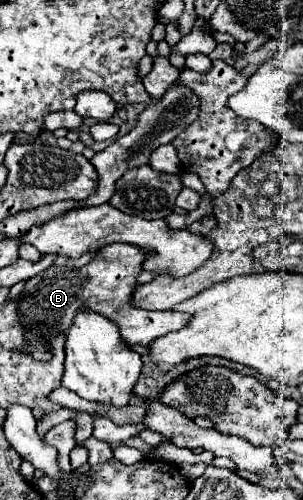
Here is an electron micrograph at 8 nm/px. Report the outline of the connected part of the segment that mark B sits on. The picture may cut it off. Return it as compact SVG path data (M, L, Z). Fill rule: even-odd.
M113 243L113 245L103 247L101 251L95 251L93 259L81 269L51 265L47 271L27 279L25 289L19 293L19 299L17 299L19 321L21 321L23 329L25 329L25 343L23 343L23 347L19 351L31 353L39 361L51 359L51 353L47 351L47 347L49 347L47 343L53 339L53 335L67 333L69 327L73 325L75 315L81 309L95 311L95 313L111 319L119 327L119 335L121 335L121 339L123 339L123 343L127 347L149 345L153 339L157 339L161 335L167 335L171 331L179 331L179 327L183 327L183 323L187 323L191 319L191 315L175 313L175 311L143 311L143 309L135 309L131 305L131 295L133 295L133 289L135 289L135 277L143 271L143 261L145 261L145 253L139 247L133 247L133 245L127 245L127 243Z

